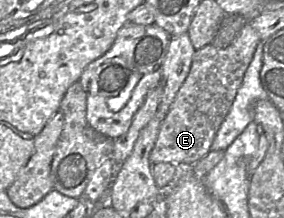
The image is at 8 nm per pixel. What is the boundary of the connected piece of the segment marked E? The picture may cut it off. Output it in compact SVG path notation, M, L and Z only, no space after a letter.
M247 23L228 47L217 48L210 43L195 51L188 76L162 120L149 155L151 164L171 163L183 171L211 151L216 133L232 107L260 42L257 30Z

